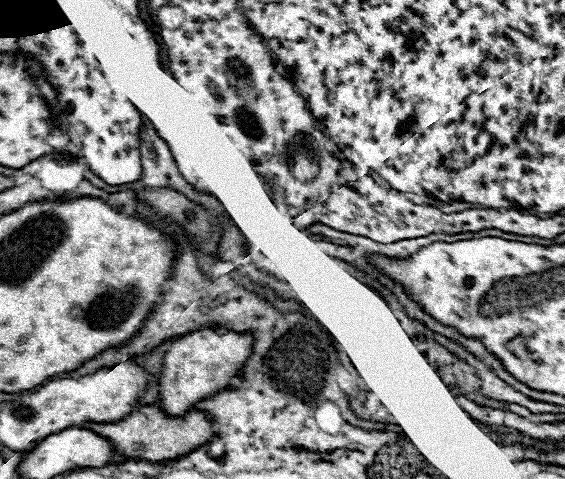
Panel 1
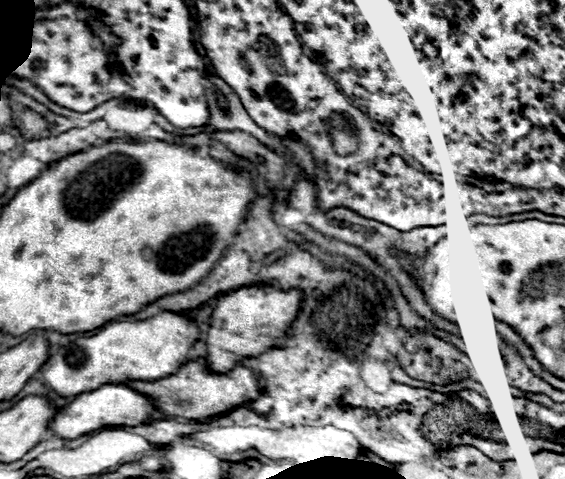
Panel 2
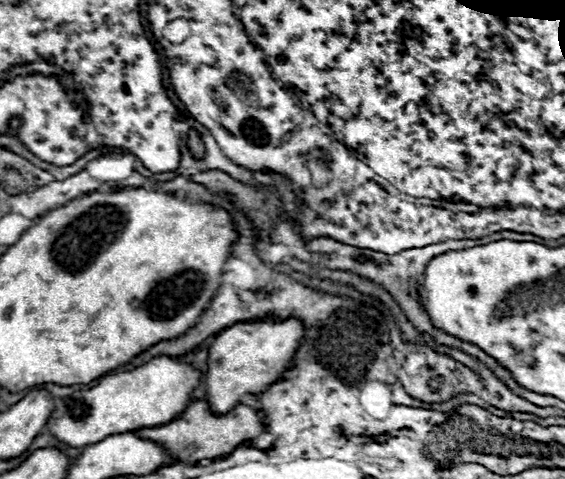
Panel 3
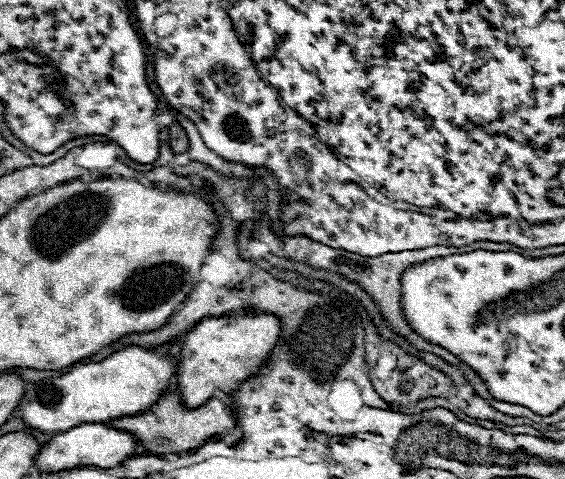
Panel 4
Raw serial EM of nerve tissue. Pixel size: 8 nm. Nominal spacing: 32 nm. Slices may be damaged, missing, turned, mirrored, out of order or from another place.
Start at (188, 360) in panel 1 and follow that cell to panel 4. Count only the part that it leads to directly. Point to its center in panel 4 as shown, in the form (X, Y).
(221, 352)

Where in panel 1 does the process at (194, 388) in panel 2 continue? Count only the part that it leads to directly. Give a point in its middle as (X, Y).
(150, 436)

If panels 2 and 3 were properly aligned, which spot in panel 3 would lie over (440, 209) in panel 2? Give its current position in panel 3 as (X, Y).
(422, 231)

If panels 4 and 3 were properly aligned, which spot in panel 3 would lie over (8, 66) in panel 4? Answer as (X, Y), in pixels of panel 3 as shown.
(22, 82)

